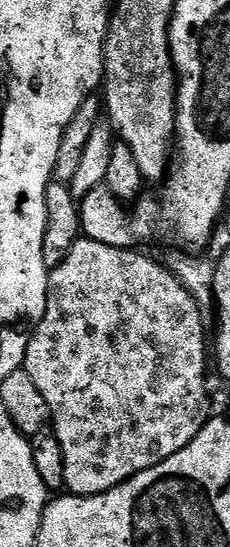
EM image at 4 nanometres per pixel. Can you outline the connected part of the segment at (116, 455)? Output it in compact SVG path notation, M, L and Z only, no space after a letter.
M80 237L79 241L73 244L73 248L69 248L69 256L65 256L65 260L61 260L61 264L57 264L48 273L47 276L47 307L45 308L45 316L39 321L39 325L35 327L35 333L31 335L29 344L27 345L27 355L22 364L22 369L27 371L30 378L33 379L33 384L37 384L37 388L41 392L41 396L45 396L45 404L47 405L47 413L49 415L50 425L53 429L53 435L59 442L61 456L64 460L64 487L72 495L80 498L89 498L93 494L104 494L113 488L117 488L122 482L129 481L133 476L137 476L142 470L153 468L157 464L161 464L161 460L165 460L169 456L173 456L177 452L181 452L181 448L189 445L194 438L203 430L203 426L208 420L209 411L207 411L207 366L209 370L209 336L203 332L203 314L204 311L195 302L195 298L187 288L181 284L181 280L167 269L154 262L151 258L146 258L143 254L138 254L138 249L118 250L109 244L97 244L97 240L89 240L85 237Z

